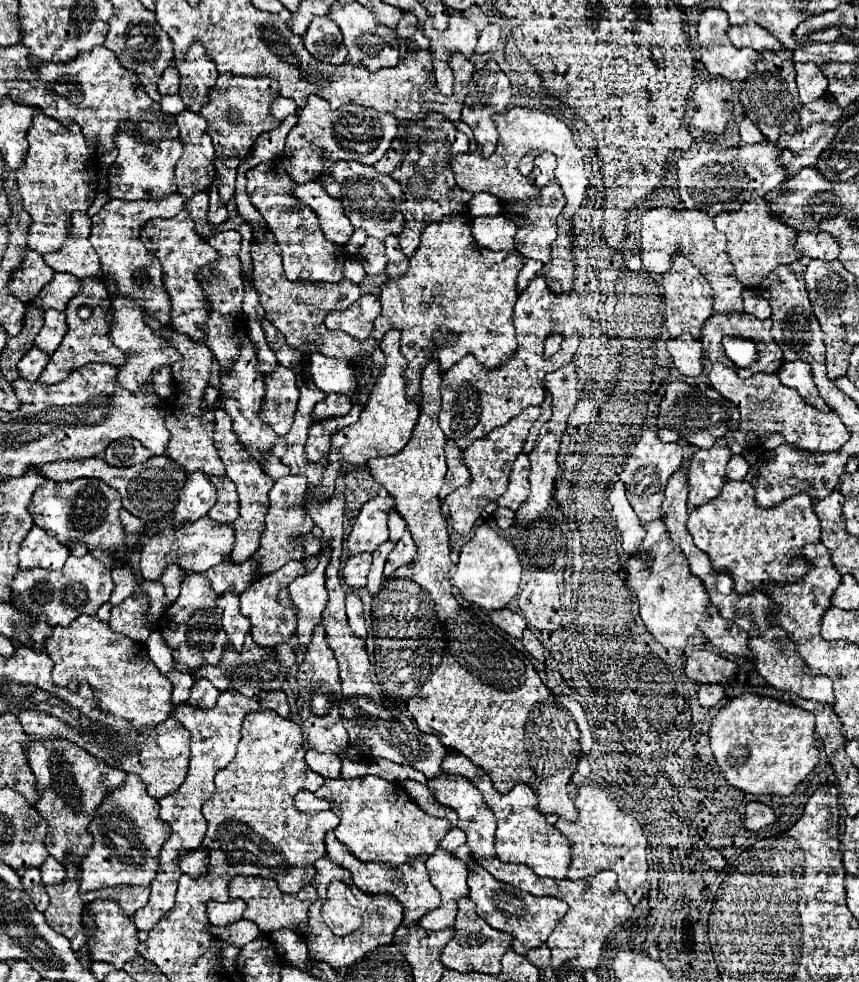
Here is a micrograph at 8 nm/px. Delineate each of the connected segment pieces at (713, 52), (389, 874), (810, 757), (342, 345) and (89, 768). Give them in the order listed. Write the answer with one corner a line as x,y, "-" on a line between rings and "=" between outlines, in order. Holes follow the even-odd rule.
705,9
697,23
701,61
711,75
745,81
755,71
757,51
737,49
727,37
727,15
723,9
=
333,833
327,835
327,857
331,861
341,863
345,869
349,869
351,877
353,877
353,883
361,891
365,891
369,895
389,895
395,901
399,901
403,905
403,909
405,909
405,915
403,915
405,927
415,925
425,913
429,913
429,911
433,911
433,909
437,909
441,905
441,893
429,881
427,867
419,859
403,863
401,867
391,867
387,863
357,863
357,859
353,859
353,855
349,855
345,851
345,847
341,847
341,843
337,843
337,837
=
739,695
725,705
711,723
709,747
727,783
753,795
787,797
819,763
813,715
769,697
-
751,715
751,725
749,725
=
249,221
251,231
253,231
253,241
251,241
251,259
253,259
253,287
259,295
259,301
265,309
265,319
273,323
287,339
287,343
301,351
301,353
321,353
325,357
337,357
345,361
353,361
361,355
371,355
373,347
377,347
375,339
365,339
357,341
349,335
343,335
339,331
329,331
323,325
323,319
329,311
333,309
347,309
351,303
355,303
361,297
359,285
341,279
339,283
311,283
311,281
289,281
283,271
281,263
281,249
275,241
275,235
267,227
265,221
-
305,295
323,295
321,309
313,303
305,305
=
55,739
49,743
29,743
27,759
37,779
37,787
43,789
41,799
37,803
37,811
47,821
45,847
49,855
57,861
61,861
65,853
83,859
91,845
87,825
97,805
101,805
103,797
123,783
125,773
121,769
109,767
105,761
81,751
81,747
77,747
75,743
67,743
65,739

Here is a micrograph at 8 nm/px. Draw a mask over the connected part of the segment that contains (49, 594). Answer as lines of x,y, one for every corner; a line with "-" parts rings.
93,555
73,557
65,561
61,571
19,571
13,579
13,593
23,597
25,607
35,615
43,613
49,617
49,625
61,625
69,627
73,619
79,615
95,615
97,609
109,601
109,595
113,591
113,579
111,571
99,561
93,559

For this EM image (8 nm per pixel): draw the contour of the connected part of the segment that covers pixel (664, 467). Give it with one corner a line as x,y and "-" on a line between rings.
645,429
639,443
637,443
637,461
627,461
627,465
621,471
621,481
625,483
627,489
627,499
639,517
641,525
659,519
661,513
661,503
663,503
663,493
667,487
669,477
679,471
683,463
683,449
679,443
661,443
657,439
657,429

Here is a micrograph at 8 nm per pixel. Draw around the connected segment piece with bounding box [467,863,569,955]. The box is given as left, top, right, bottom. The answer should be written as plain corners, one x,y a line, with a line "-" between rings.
473,863
467,877
469,885
469,899
477,905
477,915
485,919
493,929
511,933
515,937
513,951
527,955
529,949
541,947
547,937
551,935
553,927
563,919
563,915
569,911
569,905
555,897
535,897
527,891
521,891
517,887
509,887
507,883
497,881
489,871
485,871
479,863

